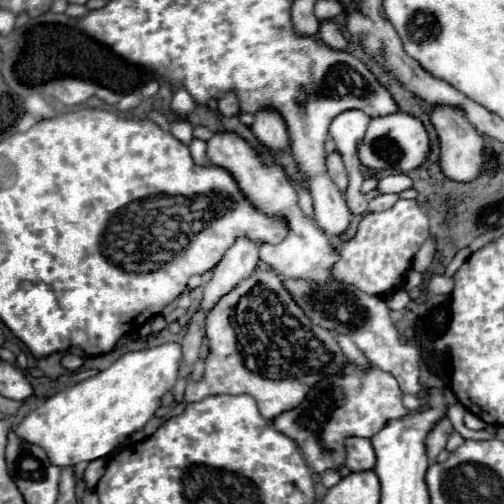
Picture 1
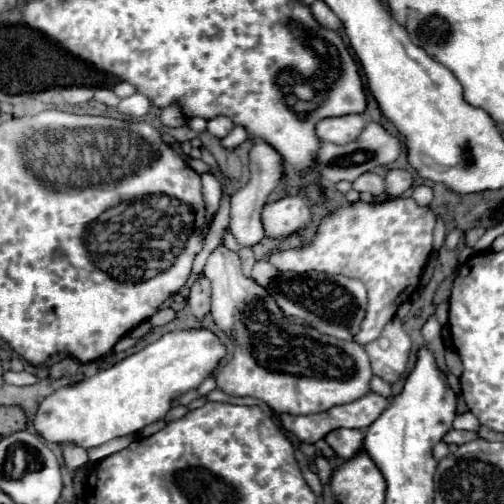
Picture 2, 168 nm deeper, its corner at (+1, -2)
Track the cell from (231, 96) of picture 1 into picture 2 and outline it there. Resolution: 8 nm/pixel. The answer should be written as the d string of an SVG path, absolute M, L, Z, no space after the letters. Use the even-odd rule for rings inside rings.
M220 115L220 117L214 117L214 119L208 121L208 133L214 135L214 137L218 137L218 139L226 137L232 129L234 129L234 123L232 123L230 117Z

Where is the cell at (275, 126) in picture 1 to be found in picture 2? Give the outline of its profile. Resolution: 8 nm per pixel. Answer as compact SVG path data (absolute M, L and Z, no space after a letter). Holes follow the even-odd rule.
M256 139L256 145L250 151L250 175L252 175L250 183L246 187L242 187L240 191L236 191L230 199L232 207L230 207L230 227L228 229L234 233L234 237L240 245L252 247L264 237L260 213L262 213L262 207L266 205L268 195L278 187L282 173L284 173L284 165L282 165L282 157L276 153L276 149L270 147L262 139Z

